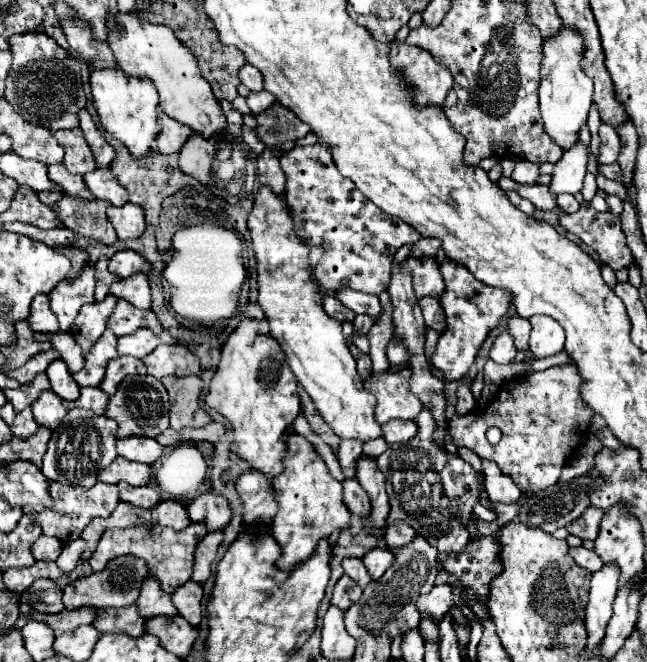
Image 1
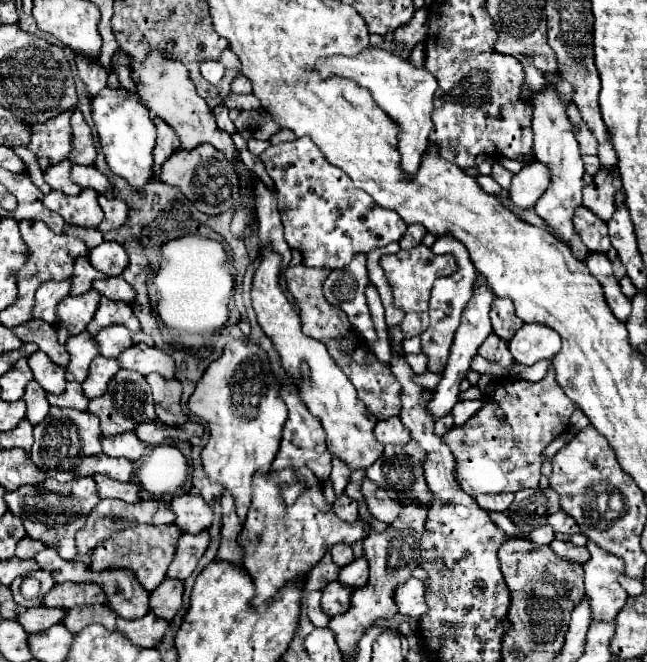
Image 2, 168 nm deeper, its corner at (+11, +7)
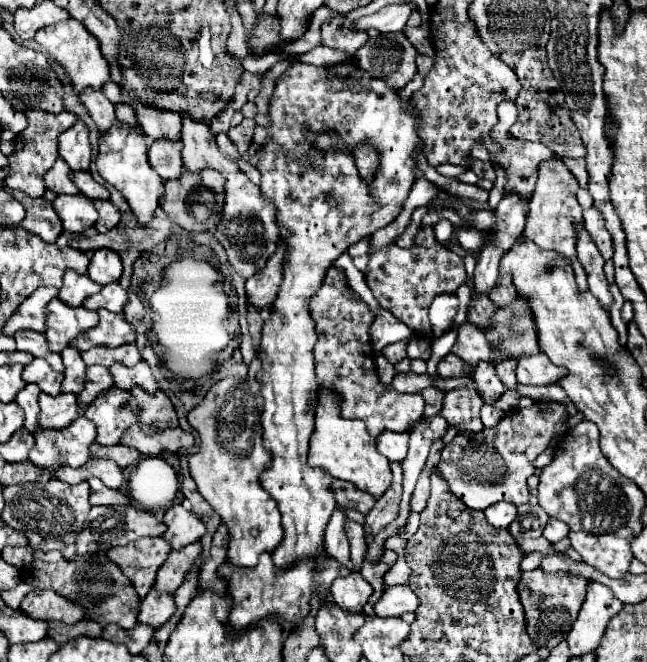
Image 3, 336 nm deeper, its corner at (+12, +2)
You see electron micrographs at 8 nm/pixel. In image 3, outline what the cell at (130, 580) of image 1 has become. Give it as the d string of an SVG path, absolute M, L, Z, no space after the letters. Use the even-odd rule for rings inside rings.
M32 590L22 600L20 610L30 618L60 620L66 624L74 624L84 618L84 606L76 606L76 602L68 602L68 598L60 598L54 590Z

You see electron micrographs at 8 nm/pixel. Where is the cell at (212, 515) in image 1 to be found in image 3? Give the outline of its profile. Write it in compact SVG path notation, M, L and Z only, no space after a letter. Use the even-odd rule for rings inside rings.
M182 504L170 506L164 514L164 522L168 526L168 530L164 532L164 538L172 544L174 550L196 542L206 534L204 522Z

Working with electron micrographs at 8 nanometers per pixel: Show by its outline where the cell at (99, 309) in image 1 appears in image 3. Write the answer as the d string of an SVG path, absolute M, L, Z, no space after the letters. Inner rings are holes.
M54 298L48 304L48 320L46 320L46 338L50 342L52 352L62 352L72 340L84 330L96 326L98 312L88 310L84 306L68 306Z

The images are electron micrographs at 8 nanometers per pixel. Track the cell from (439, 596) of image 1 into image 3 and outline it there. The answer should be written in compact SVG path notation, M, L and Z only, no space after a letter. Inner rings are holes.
M408 584L388 586L388 590L384 590L382 598L374 604L376 616L384 616L384 618L402 616L406 612L416 612L416 608L418 608L418 598L410 590Z

